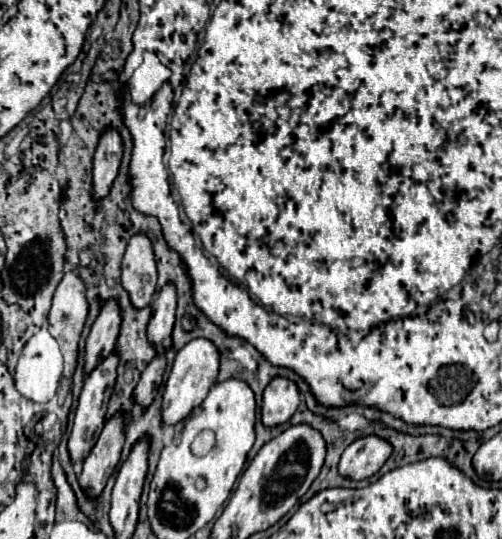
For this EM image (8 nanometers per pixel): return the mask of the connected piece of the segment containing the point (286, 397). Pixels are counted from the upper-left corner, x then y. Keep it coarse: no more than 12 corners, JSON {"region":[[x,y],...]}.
{"region":[[274,378],[262,400],[266,428],[286,424],[300,404],[288,378]]}

